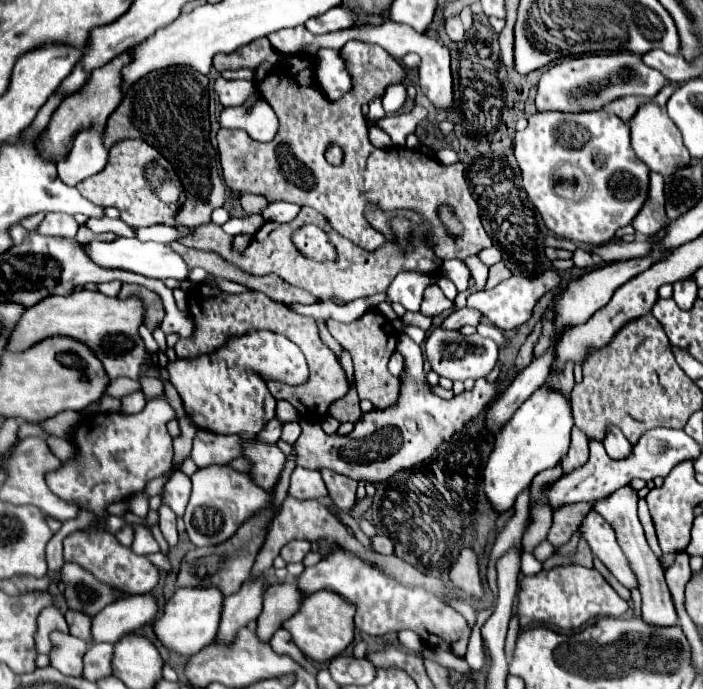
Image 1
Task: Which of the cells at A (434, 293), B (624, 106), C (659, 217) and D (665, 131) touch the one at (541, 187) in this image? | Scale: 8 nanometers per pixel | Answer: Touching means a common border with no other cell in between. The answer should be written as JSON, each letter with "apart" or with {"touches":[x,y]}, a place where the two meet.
{"A":"apart","B":{"touches":[615,114]},"C":{"touches":[646,197]},"D":{"touches":[634,151]}}

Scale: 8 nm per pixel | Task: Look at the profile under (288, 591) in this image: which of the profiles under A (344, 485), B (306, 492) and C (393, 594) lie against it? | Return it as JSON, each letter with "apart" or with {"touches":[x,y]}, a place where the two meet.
{"A":"apart","B":"apart","C":{"touches":[298,587]}}

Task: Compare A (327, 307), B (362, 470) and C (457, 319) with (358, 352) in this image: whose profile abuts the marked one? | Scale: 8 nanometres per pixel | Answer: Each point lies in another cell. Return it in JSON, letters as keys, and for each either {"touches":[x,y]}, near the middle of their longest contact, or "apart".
{"A":{"touches":[353,320]},"B":{"touches":[394,401]},"C":"apart"}

